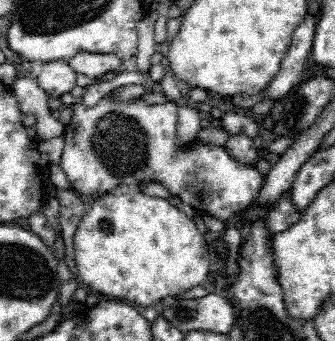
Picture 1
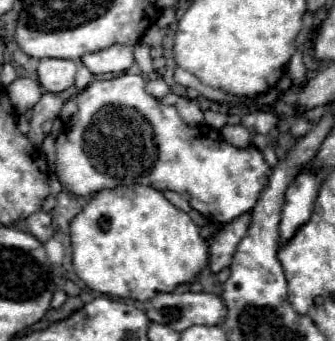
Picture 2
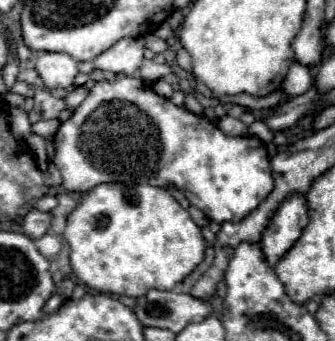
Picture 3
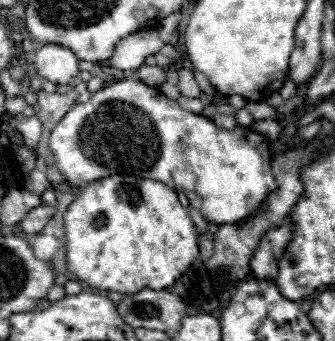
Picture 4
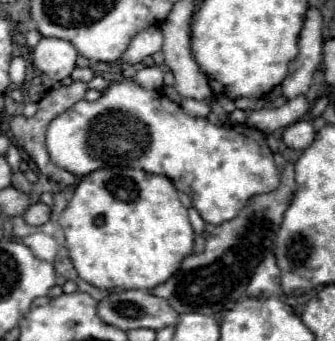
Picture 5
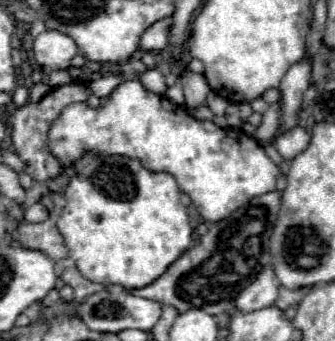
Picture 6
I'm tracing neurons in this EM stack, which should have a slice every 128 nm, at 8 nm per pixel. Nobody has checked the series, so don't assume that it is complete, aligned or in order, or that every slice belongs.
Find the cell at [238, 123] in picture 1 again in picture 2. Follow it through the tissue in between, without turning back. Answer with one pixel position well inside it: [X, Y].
[261, 123]

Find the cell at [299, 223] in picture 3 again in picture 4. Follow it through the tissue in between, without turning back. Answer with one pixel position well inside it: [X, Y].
[264, 267]

